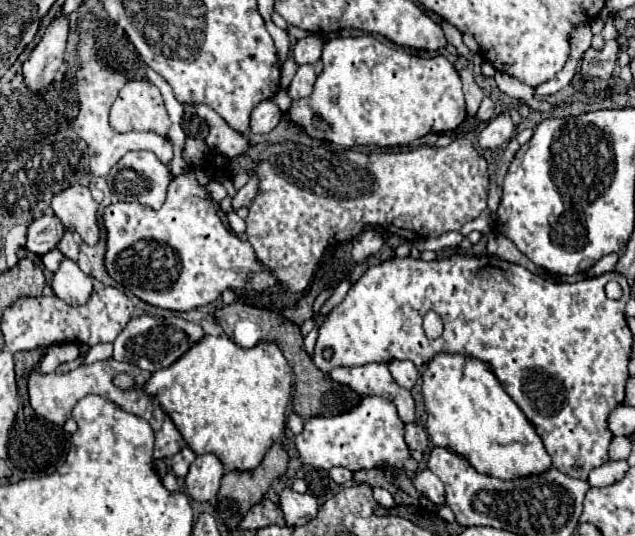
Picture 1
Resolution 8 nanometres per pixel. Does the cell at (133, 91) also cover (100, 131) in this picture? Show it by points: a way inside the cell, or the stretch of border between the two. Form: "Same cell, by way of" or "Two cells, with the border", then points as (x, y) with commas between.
Two cells, with the border (127, 81), (117, 97), (115, 97), (115, 102), (109, 111), (109, 125), (112, 127), (112, 130), (121, 133), (133, 131), (153, 132), (167, 137)

